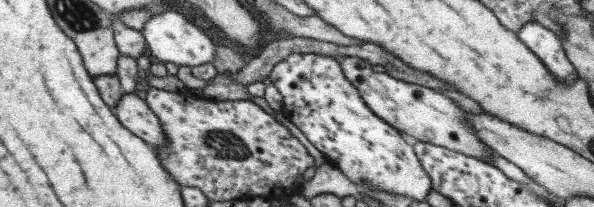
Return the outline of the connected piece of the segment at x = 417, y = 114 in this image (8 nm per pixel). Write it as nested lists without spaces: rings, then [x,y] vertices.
[[[356,56],[337,57],[344,77],[354,85],[358,95],[368,109],[378,118],[402,132],[404,137],[413,142],[428,142],[434,146],[444,146],[466,156],[472,156],[490,165],[494,152],[478,140],[472,125],[464,119],[464,111],[448,96],[418,84],[408,83],[390,77],[386,72],[374,72],[370,63]]]

